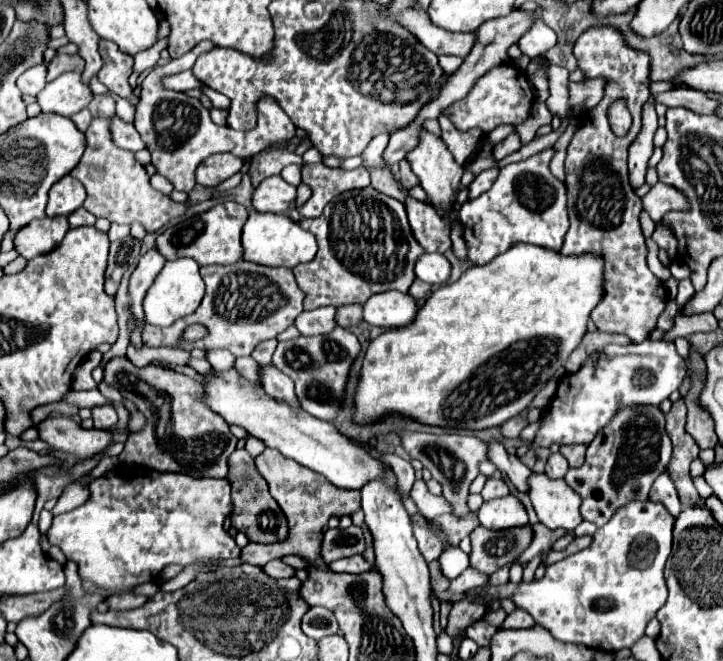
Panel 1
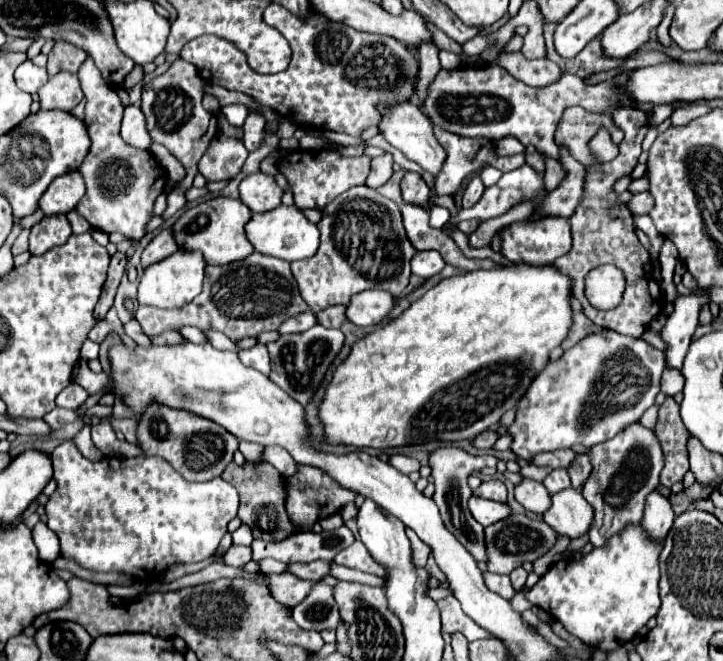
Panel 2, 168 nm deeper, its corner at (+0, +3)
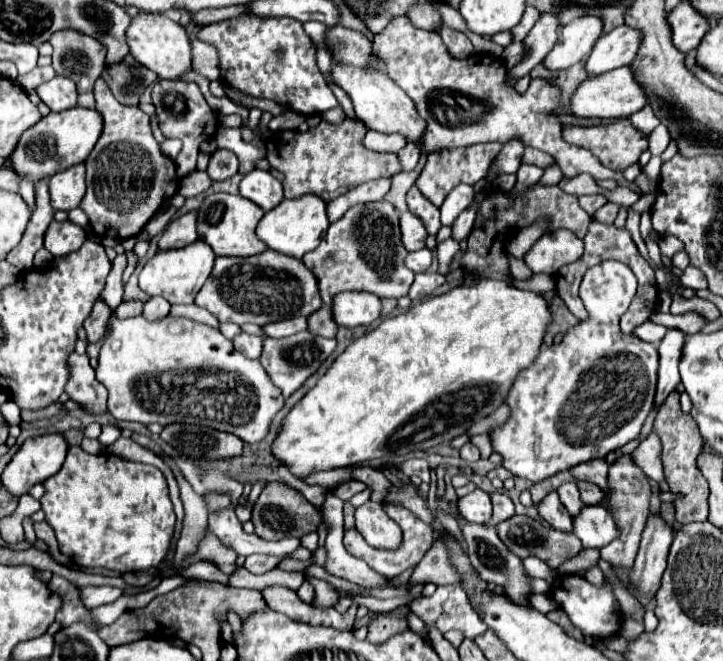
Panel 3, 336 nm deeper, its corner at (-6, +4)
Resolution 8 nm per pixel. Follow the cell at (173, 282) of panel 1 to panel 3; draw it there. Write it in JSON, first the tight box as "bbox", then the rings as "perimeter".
{"bbox":[140,239,214,303],"perimeter":[[[196,239],[194,243],[180,249],[156,251],[156,255],[148,259],[144,269],[140,271],[140,287],[148,295],[162,295],[168,303],[194,303],[198,289],[204,285],[212,271],[214,259],[214,251],[202,239]]]}

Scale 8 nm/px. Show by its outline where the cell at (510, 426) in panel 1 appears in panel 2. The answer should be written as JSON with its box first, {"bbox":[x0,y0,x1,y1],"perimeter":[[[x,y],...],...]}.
{"bbox":[474,430,498,448],"perimeter":[[[486,430],[486,432],[482,432],[474,438],[474,444],[478,448],[492,448],[496,444],[496,440],[498,440],[498,432],[496,430]]]}

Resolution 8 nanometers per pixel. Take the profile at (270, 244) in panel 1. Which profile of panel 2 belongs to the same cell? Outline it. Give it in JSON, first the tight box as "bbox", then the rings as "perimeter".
{"bbox":[246,204,320,262],"perimeter":[[[280,204],[278,208],[270,210],[270,212],[252,214],[250,222],[246,224],[246,236],[256,252],[274,256],[274,258],[280,258],[286,262],[312,258],[320,246],[320,232],[318,232],[316,224],[310,224],[296,206],[284,206],[284,204]]]}

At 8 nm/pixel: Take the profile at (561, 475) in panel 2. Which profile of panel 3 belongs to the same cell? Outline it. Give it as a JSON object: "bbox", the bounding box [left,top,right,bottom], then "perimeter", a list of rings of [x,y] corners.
{"bbox":[558,483,584,517],"perimeter":[[[564,483],[562,489],[558,489],[558,495],[560,495],[560,501],[564,503],[564,507],[568,509],[568,513],[572,517],[576,517],[580,513],[580,509],[584,507],[582,501],[580,501],[580,493],[578,493],[578,487],[574,483]]]}

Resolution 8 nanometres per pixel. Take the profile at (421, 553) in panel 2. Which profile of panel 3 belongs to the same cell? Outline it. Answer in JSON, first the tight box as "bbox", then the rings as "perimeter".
{"bbox":[344,503,436,577],"perimeter":[[[384,503],[384,509],[386,509],[386,513],[388,513],[388,515],[400,525],[400,529],[402,529],[402,543],[400,543],[396,549],[376,549],[376,547],[370,547],[370,545],[360,537],[360,533],[358,533],[354,527],[350,527],[350,529],[344,531],[344,547],[346,547],[346,551],[348,551],[350,555],[354,555],[354,557],[366,561],[374,571],[386,573],[386,577],[398,577],[398,575],[404,573],[406,569],[410,569],[410,567],[414,567],[414,565],[420,563],[420,559],[424,557],[424,553],[428,551],[428,547],[434,543],[434,535],[436,535],[436,533],[434,533],[434,527],[432,527],[430,523],[424,523],[424,521],[418,519],[412,511],[408,511],[408,509],[400,507],[400,505],[388,505],[388,503]]]}

